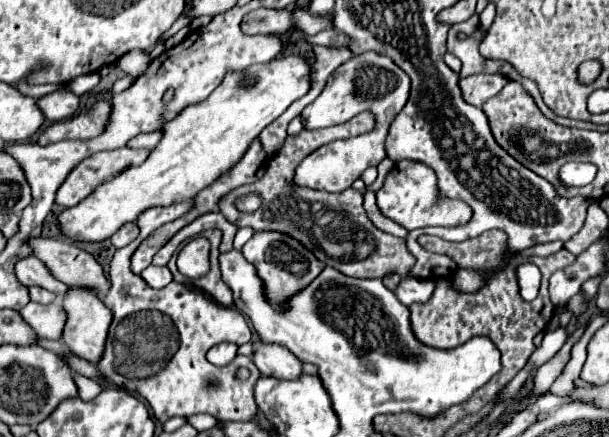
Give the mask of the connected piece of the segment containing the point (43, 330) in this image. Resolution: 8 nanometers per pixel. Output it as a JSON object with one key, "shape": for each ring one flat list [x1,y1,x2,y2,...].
{"shape":[[56,299,50,305,40,305,40,303,30,301,20,313,40,337,44,337,44,339,62,337,62,329,66,325,66,313,64,313,60,299]]}

